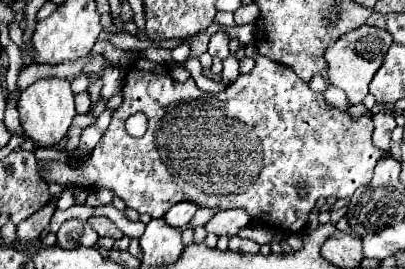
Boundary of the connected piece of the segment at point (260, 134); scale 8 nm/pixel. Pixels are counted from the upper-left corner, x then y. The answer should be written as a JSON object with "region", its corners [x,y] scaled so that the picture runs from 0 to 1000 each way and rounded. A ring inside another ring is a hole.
{"region":[[[649,208],[630,216],[630,253],[615,275],[590,275],[590,290],[541,349],[491,335],[477,290],[437,305],[407,238],[343,216],[319,253],[299,349],[299,394],[279,409],[264,491],[215,587],[180,602],[101,602],[96,654],[116,684],[175,684],[210,706],[259,691],[319,773],[348,796],[358,788],[373,810],[407,803],[412,781],[447,743],[541,781],[605,773],[625,818],[649,818],[714,870],[733,870],[758,840],[758,803],[788,729],[862,736],[886,691],[916,677],[931,595],[956,572],[916,528],[916,424],[867,446],[857,416],[812,394],[798,349],[778,349],[714,245]],[[333,416],[353,416],[368,439],[368,476],[353,513],[328,513],[309,491],[309,446]],[[738,706],[758,706],[743,743],[733,743]]]}

